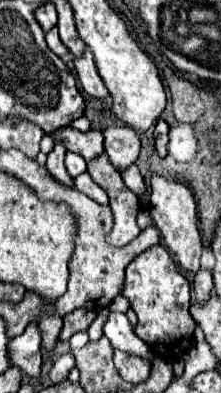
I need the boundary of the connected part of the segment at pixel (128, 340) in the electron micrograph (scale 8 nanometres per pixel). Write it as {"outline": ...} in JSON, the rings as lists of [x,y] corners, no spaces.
{"outline":[[[111,311],[103,331],[105,331],[105,337],[111,341],[113,349],[119,349],[119,351],[125,351],[129,355],[141,357],[145,361],[153,361],[155,359],[155,355],[149,351],[149,345],[135,335],[133,325],[129,323],[125,313]]]}

